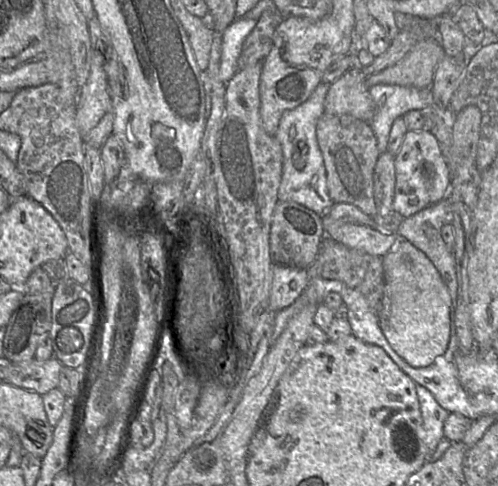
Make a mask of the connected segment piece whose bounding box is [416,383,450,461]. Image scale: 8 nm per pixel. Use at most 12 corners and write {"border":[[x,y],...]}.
{"border":[[424,386],[416,391],[425,429],[427,461],[444,436],[444,409]]}

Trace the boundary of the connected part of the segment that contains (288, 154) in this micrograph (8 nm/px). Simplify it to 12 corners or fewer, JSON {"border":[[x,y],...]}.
{"border":[[329,85],[286,110],[278,200],[321,217],[334,204],[316,137]]}

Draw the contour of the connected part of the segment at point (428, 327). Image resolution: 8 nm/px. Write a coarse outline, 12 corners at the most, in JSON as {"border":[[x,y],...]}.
{"border":[[405,238],[382,257],[380,328],[410,366],[450,341],[451,297]]}

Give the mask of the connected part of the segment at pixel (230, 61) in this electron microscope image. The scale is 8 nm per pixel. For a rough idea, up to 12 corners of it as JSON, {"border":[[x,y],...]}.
{"border":[[235,19],[222,37],[219,78],[227,83],[255,19]]}

